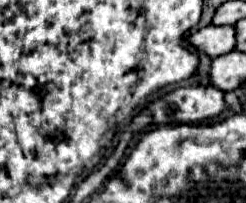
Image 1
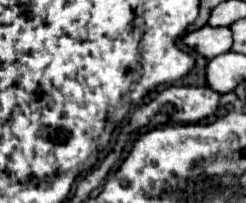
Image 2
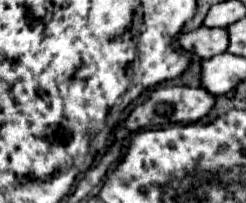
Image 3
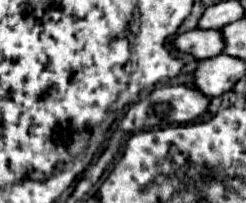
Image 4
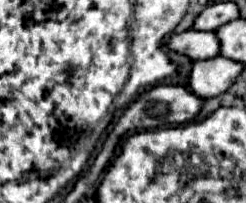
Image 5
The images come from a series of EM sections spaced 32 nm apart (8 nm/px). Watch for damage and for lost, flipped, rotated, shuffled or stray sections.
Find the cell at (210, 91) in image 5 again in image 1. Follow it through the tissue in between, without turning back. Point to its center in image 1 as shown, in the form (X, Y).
(229, 72)

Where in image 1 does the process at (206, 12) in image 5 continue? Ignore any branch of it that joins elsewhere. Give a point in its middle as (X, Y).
(234, 11)

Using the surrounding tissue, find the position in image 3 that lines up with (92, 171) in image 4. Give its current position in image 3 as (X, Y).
(92, 171)

